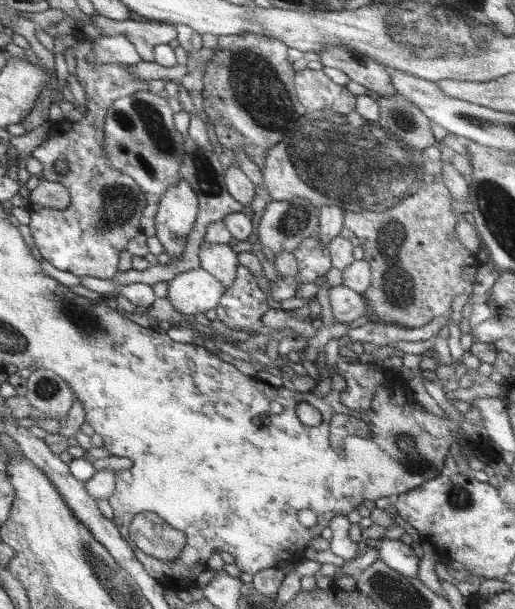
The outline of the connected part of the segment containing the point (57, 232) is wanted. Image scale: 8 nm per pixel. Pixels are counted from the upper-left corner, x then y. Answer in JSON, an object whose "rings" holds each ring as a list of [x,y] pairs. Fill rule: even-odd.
{"rings":[[[75,31],[75,35],[79,35],[79,47],[75,51],[75,65],[77,65],[77,83],[83,87],[83,93],[85,93],[85,115],[71,123],[67,119],[59,121],[57,125],[53,125],[53,131],[49,133],[51,137],[47,141],[41,143],[41,147],[35,147],[31,157],[37,159],[43,167],[41,175],[45,181],[51,181],[51,183],[57,183],[57,185],[63,185],[63,189],[69,191],[69,207],[65,209],[51,209],[51,207],[27,207],[29,209],[29,233],[33,237],[33,243],[35,243],[35,249],[41,253],[43,261],[49,261],[55,269],[59,271],[67,271],[67,273],[73,273],[75,277],[97,277],[97,279],[111,279],[115,273],[117,273],[117,257],[119,257],[119,251],[125,249],[125,245],[137,237],[141,233],[141,225],[139,225],[139,219],[143,217],[143,209],[145,209],[145,197],[143,197],[143,191],[139,189],[139,185],[119,173],[117,169],[111,169],[107,165],[107,159],[103,157],[103,121],[105,121],[105,113],[109,109],[109,105],[121,97],[131,97],[133,93],[137,91],[151,91],[153,95],[165,99],[165,83],[163,81],[147,81],[147,83],[141,83],[141,81],[135,81],[127,69],[123,65],[101,65],[101,67],[95,67],[95,65],[89,65],[87,63],[87,57],[91,53],[91,41],[93,39],[87,39],[83,37],[79,31]],[[57,161],[65,161],[69,171],[65,175],[57,175],[53,173],[53,163]]]}

